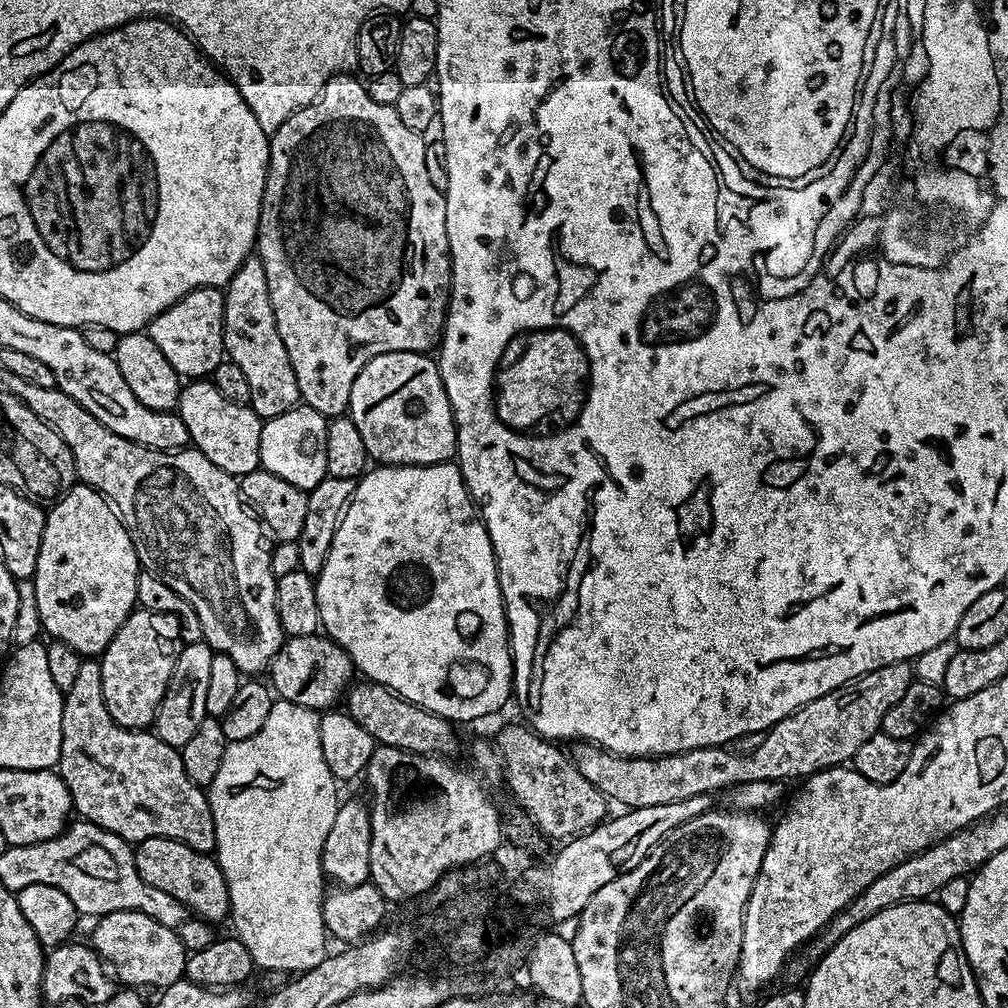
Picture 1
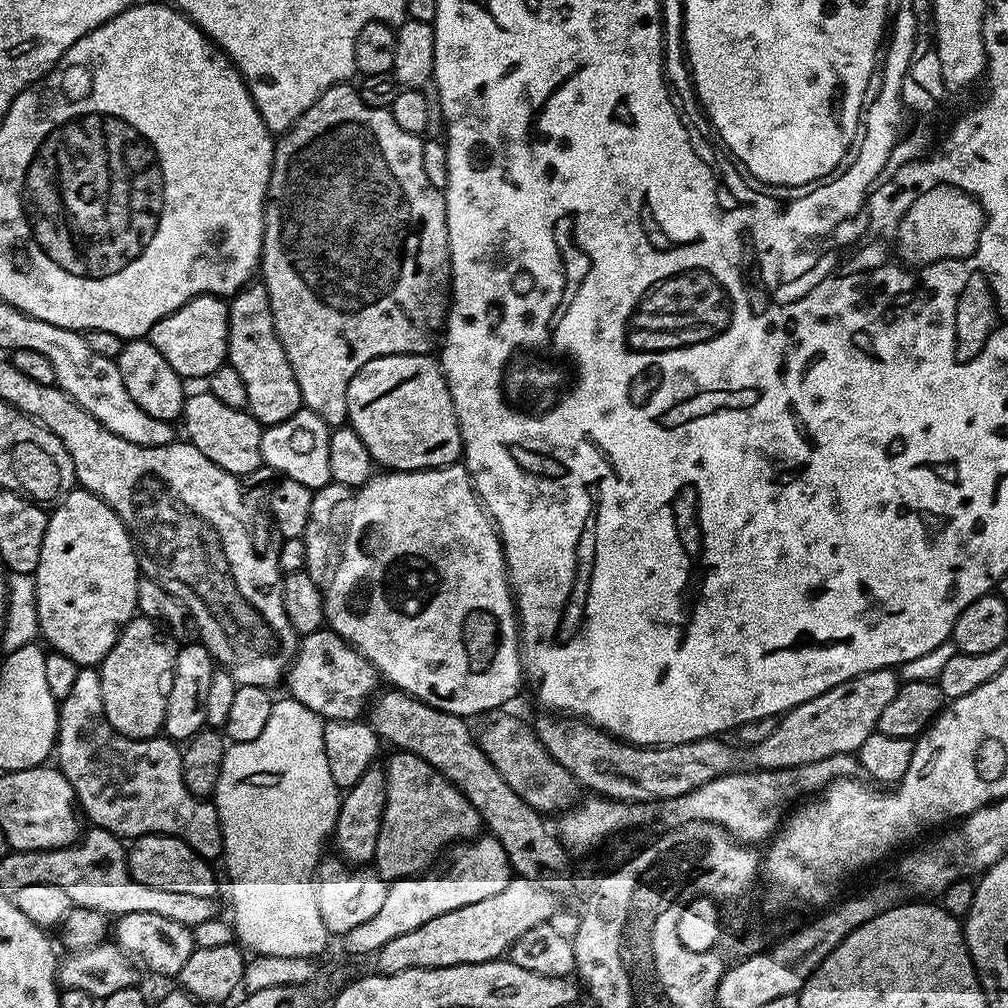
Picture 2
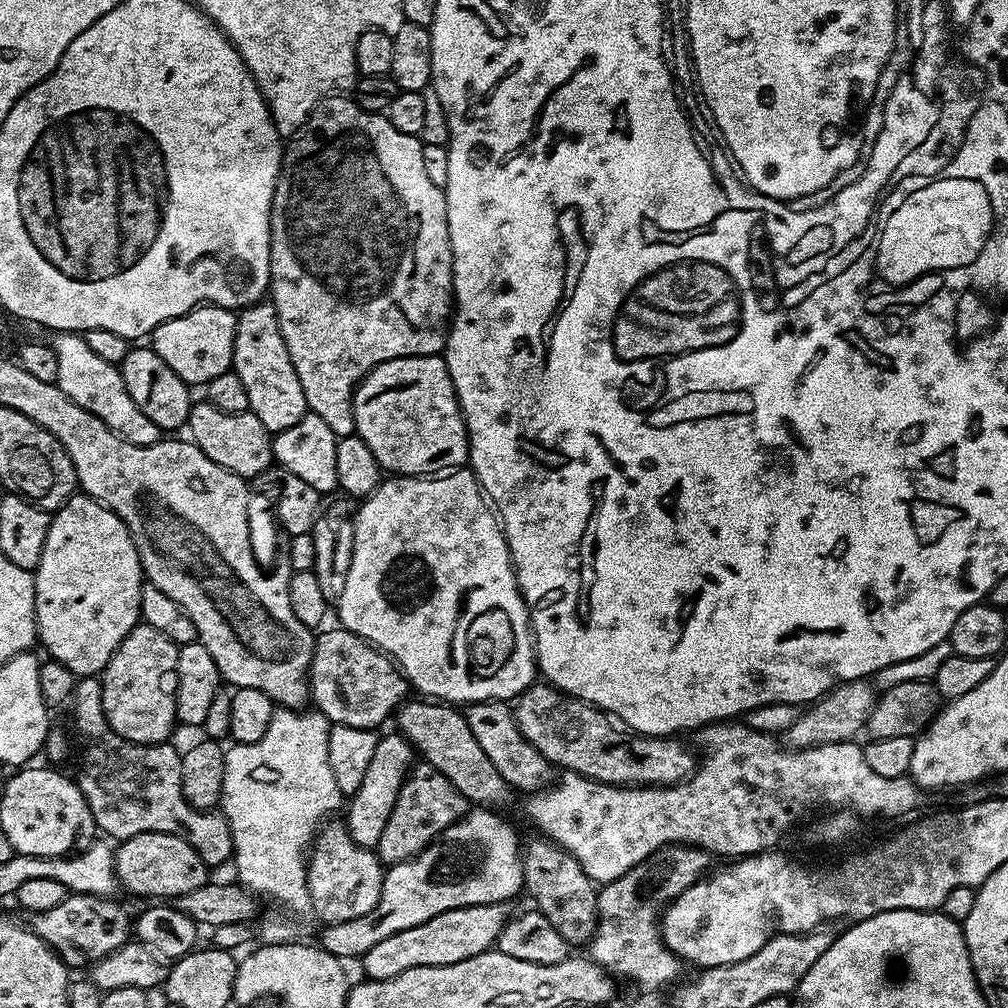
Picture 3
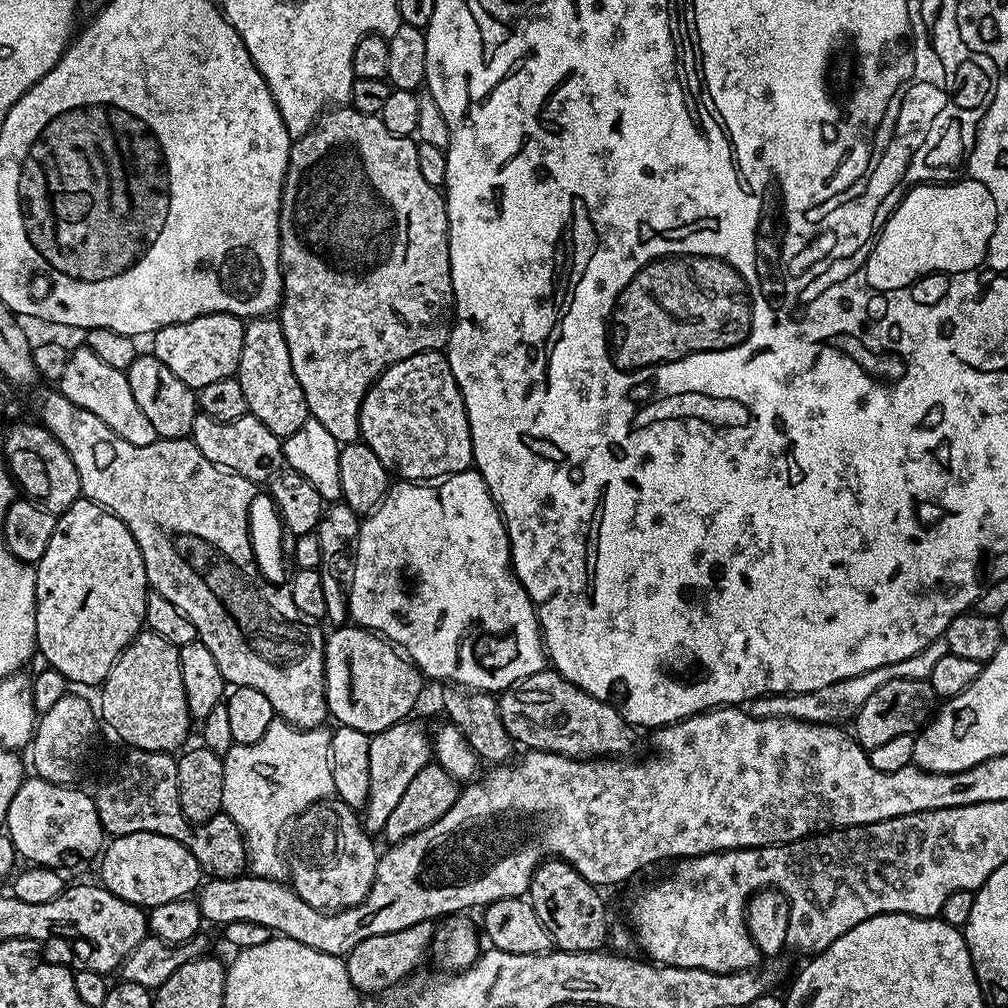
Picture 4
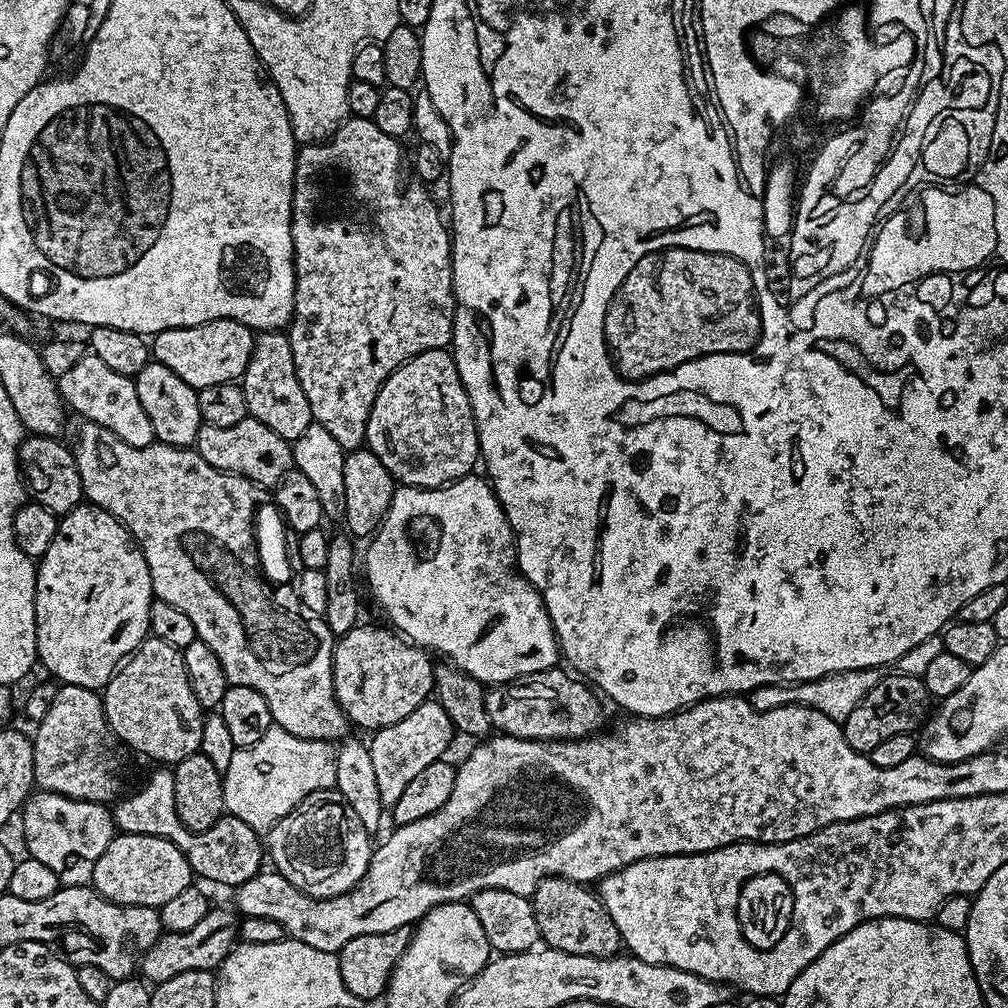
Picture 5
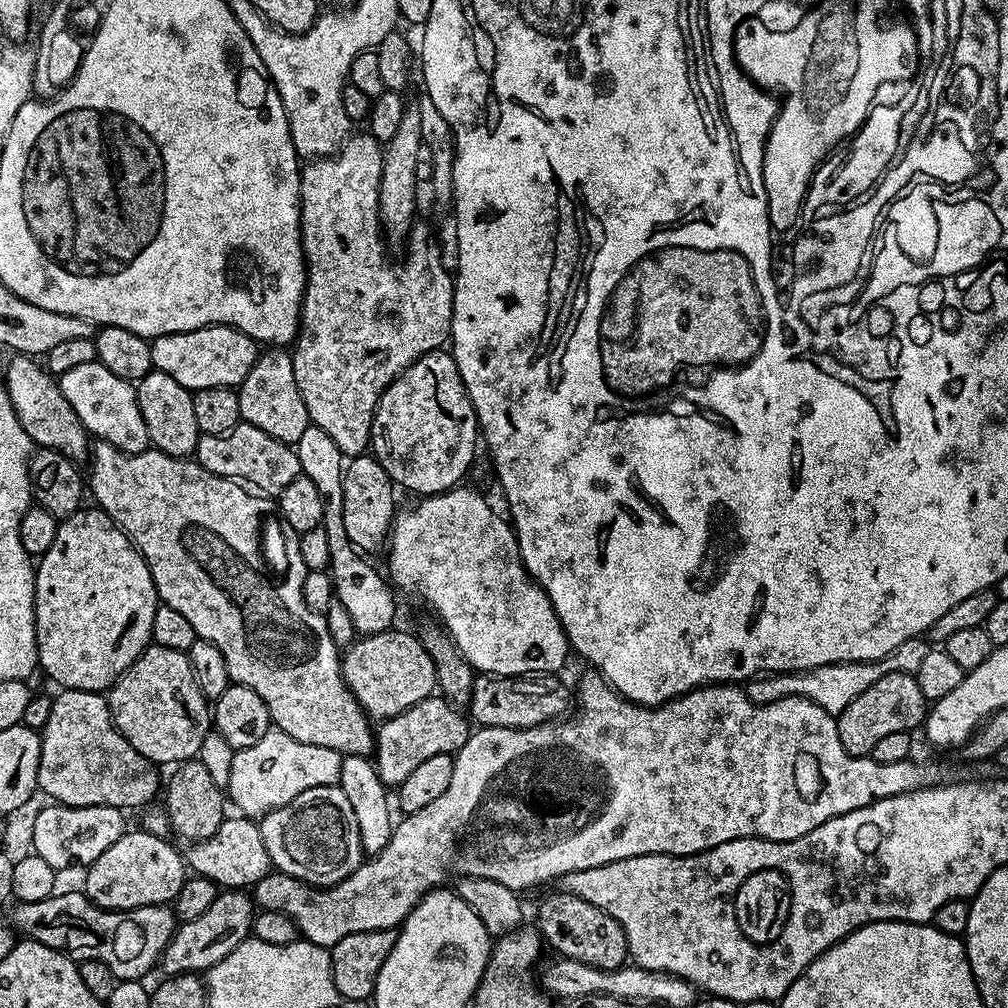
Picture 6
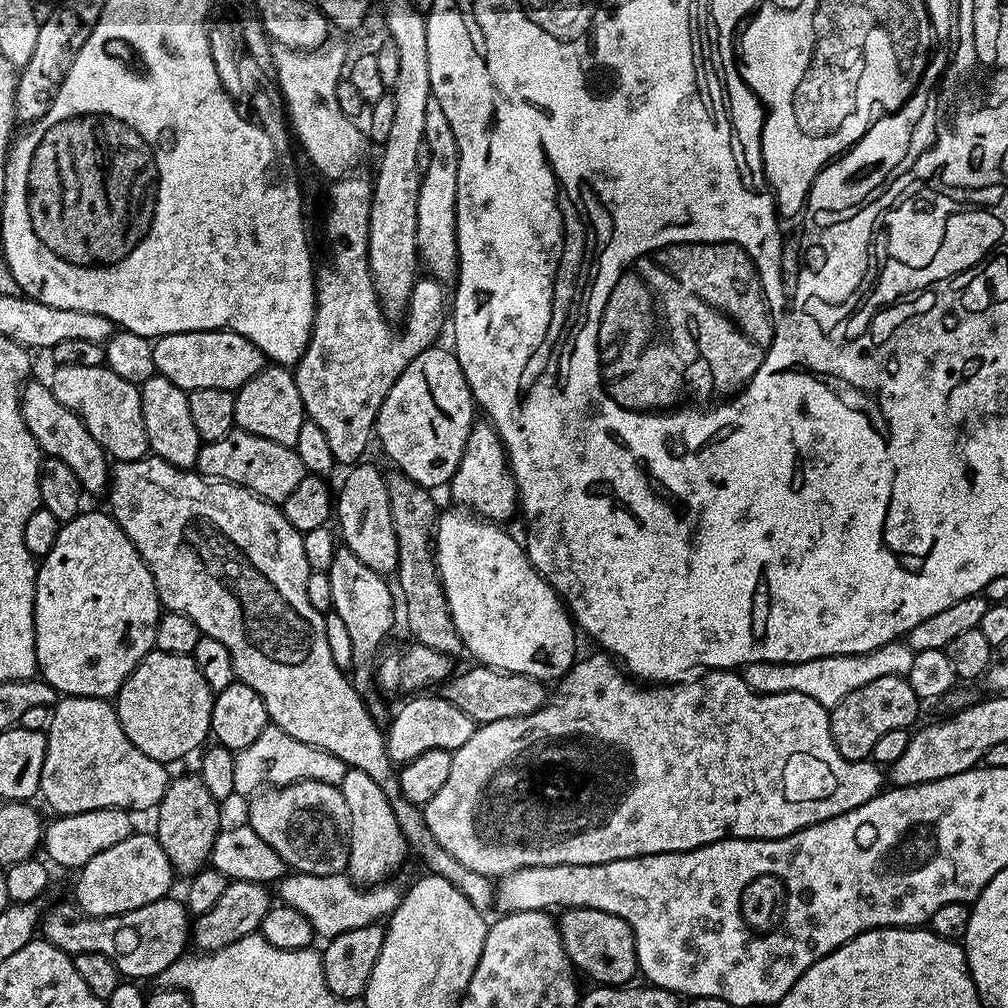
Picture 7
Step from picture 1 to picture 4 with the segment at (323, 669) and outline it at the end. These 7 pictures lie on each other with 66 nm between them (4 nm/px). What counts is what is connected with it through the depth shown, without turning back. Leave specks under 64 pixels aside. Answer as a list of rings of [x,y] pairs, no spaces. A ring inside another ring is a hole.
[[[336,626],[327,633],[324,641],[324,697],[329,717],[337,725],[362,730],[370,738],[390,726],[399,724],[413,715],[426,677],[407,655],[401,654],[383,636],[359,626]]]

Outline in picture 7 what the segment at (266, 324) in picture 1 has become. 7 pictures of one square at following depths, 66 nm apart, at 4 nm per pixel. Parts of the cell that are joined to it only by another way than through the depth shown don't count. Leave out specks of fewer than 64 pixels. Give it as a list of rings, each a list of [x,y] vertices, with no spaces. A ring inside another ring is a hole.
[[[265,366],[257,376],[250,378],[250,382],[235,389],[235,394],[234,418],[239,431],[258,434],[258,438],[270,438],[270,442],[278,442],[287,448],[296,447],[306,413],[296,377],[287,367]]]

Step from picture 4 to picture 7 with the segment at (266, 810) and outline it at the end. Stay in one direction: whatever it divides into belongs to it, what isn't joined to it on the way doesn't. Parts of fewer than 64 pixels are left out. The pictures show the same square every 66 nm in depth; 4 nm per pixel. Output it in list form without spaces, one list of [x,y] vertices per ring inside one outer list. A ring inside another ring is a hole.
[[[269,726],[250,742],[241,752],[235,753],[234,786],[236,792],[255,794],[265,786],[283,786],[297,784],[300,780],[317,780],[339,786],[348,773],[348,765],[334,754],[321,748],[310,746],[306,742],[298,742],[298,738],[290,738],[290,734],[281,728]]]

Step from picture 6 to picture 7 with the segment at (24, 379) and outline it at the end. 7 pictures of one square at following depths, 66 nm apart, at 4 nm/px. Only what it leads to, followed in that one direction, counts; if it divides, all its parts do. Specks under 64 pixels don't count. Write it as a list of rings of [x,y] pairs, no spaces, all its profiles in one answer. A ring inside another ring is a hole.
[[[35,378],[23,385],[20,394],[20,413],[22,414],[30,434],[34,434],[34,442],[38,442],[41,453],[45,457],[66,462],[70,470],[74,470],[74,478],[78,478],[81,489],[85,493],[107,493],[110,487],[110,457],[104,447],[96,441],[94,434],[86,430],[86,426],[58,398],[54,398],[51,387],[47,383],[39,384]]]

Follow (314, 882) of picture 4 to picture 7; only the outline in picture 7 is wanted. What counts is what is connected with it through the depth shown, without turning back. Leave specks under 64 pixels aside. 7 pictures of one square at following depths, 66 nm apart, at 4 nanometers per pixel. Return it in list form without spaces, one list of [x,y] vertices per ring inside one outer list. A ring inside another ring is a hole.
[[[300,780],[297,784],[272,786],[267,790],[261,790],[255,793],[255,795],[253,795],[249,800],[252,801],[248,804],[248,820],[246,820],[247,827],[252,828],[254,830],[254,834],[258,834],[258,838],[262,838],[262,842],[266,842],[266,846],[274,846],[274,850],[278,850],[278,854],[292,872],[305,872],[306,874],[314,874],[315,876],[338,876],[347,869],[350,810],[346,810],[346,798],[342,798],[342,794],[340,793],[340,789],[337,785],[318,782],[317,780]]]

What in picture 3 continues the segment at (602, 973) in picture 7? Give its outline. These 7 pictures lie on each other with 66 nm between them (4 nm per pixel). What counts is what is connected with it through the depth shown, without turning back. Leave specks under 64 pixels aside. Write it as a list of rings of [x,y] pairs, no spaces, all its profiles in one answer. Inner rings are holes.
[[[535,838],[523,845],[524,888],[532,895],[535,911],[540,912],[562,934],[570,946],[587,945],[596,935],[597,885],[582,870],[578,858],[547,838]]]

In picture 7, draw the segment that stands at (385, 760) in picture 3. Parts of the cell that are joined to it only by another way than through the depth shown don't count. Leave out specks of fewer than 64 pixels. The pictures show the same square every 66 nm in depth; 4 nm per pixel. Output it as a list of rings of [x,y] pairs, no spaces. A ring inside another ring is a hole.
[[[416,694],[408,700],[396,712],[392,725],[386,728],[388,742],[388,756],[393,764],[403,766],[408,764],[418,754],[426,754],[426,750],[446,750],[453,753],[456,749],[466,746],[478,727],[476,721],[470,718],[470,714],[462,714],[458,706],[454,706],[443,695],[424,696],[428,694]]]

